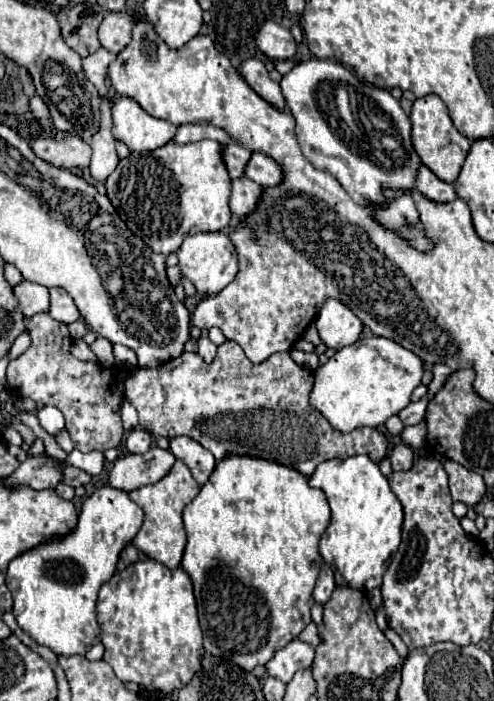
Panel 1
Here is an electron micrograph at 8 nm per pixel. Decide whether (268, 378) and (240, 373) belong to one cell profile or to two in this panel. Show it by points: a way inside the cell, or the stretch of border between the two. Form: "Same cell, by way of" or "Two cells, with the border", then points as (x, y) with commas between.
Same cell, by way of (250, 382)

